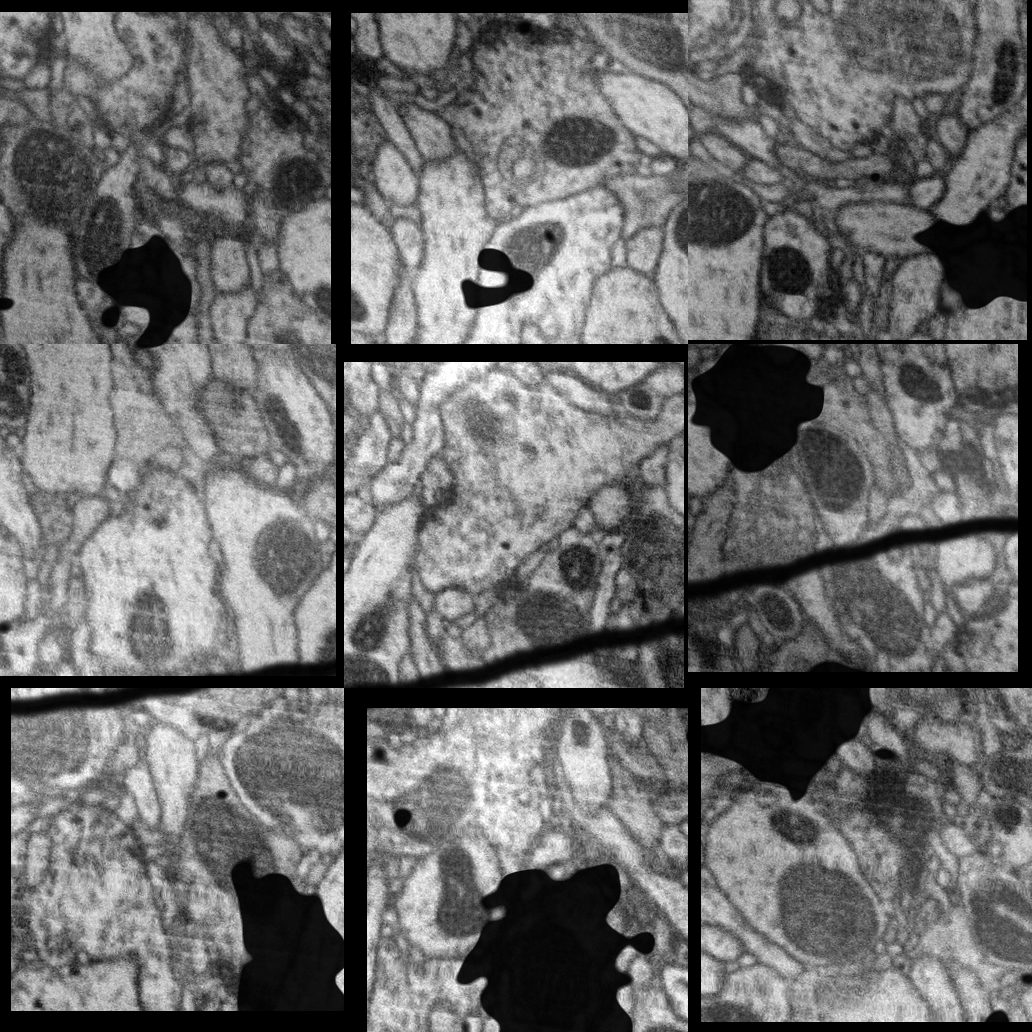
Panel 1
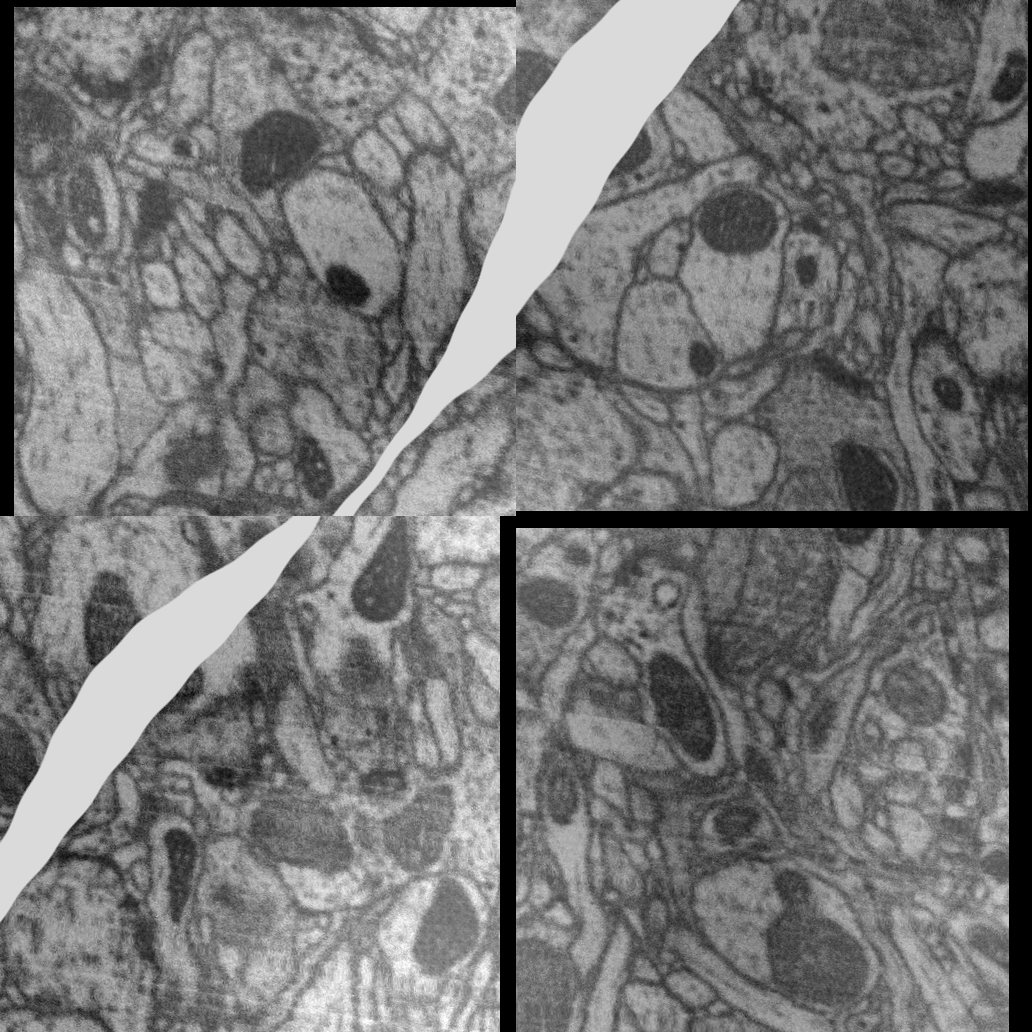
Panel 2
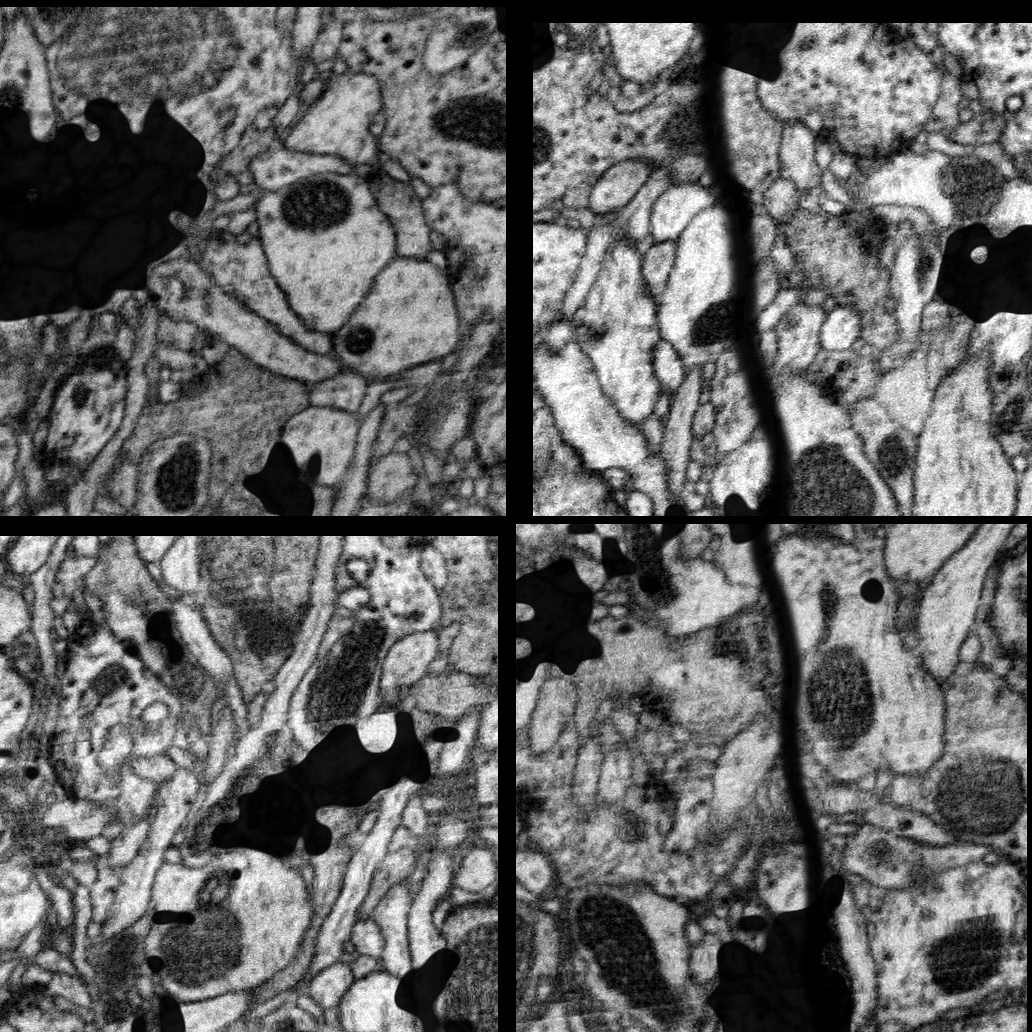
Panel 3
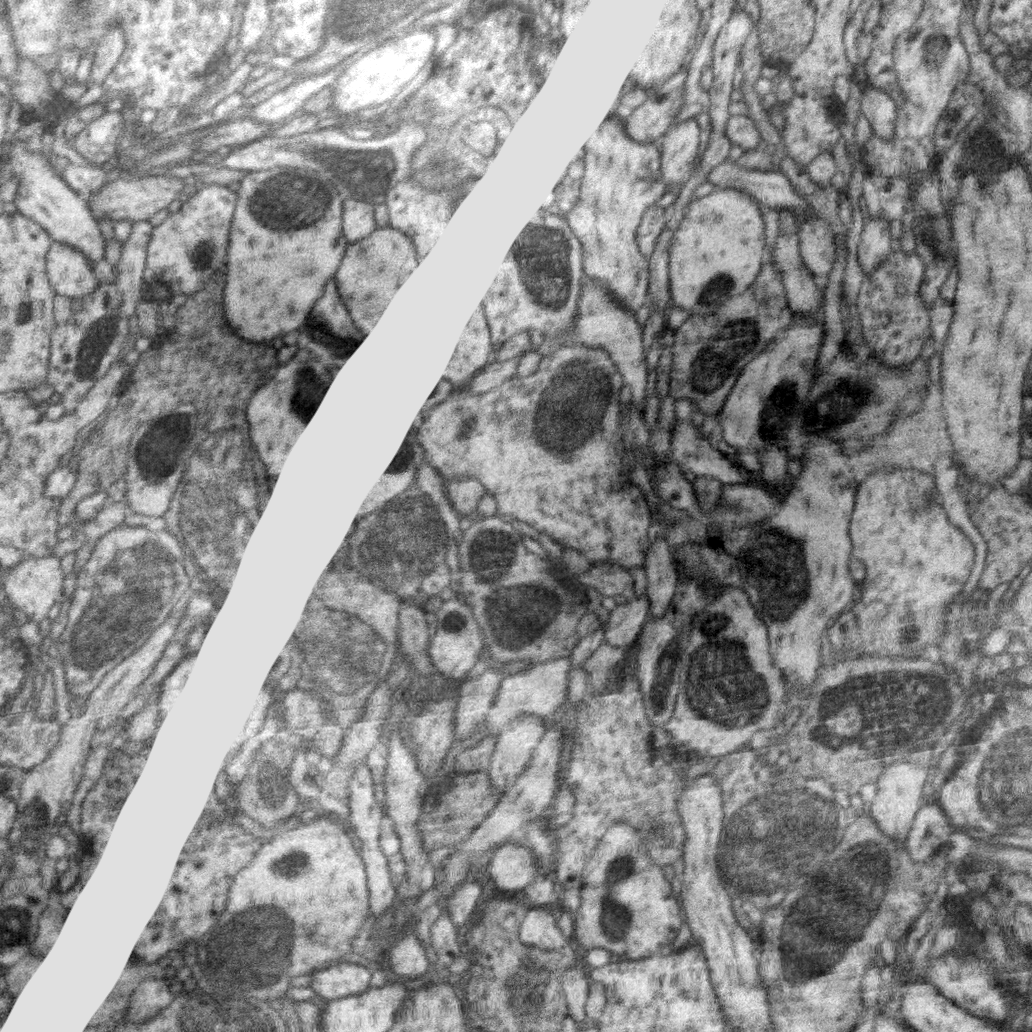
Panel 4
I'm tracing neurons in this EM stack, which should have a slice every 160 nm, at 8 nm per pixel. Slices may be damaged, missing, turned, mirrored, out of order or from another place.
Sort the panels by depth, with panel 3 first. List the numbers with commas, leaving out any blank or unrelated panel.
3, 2, 1, 4

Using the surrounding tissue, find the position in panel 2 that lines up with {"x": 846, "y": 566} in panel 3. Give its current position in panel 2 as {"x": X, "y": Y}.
{"x": 113, "y": 534}

